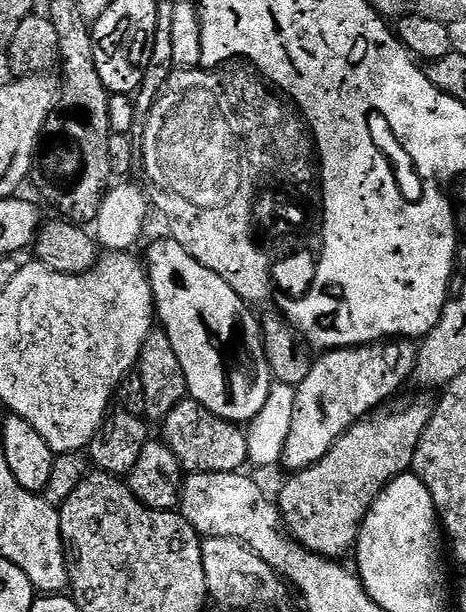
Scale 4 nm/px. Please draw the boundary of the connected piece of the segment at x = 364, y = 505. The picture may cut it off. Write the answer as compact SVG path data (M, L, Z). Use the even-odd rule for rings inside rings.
M407 400L404 404L394 404L384 406L363 420L358 420L344 436L337 438L321 462L286 477L288 480L277 495L279 514L295 541L318 556L343 558L346 552L348 555L359 543L359 527L384 486L393 478L412 471L411 463L417 454L417 442L421 442L421 434L425 434L425 426L429 426L433 404L427 400Z

